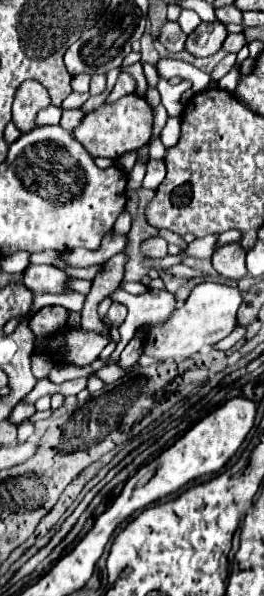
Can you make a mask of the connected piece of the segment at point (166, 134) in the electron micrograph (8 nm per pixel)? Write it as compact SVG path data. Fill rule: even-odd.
M169 117L167 125L161 131L161 141L165 147L171 147L179 139L179 129L181 129L181 119L179 117Z

